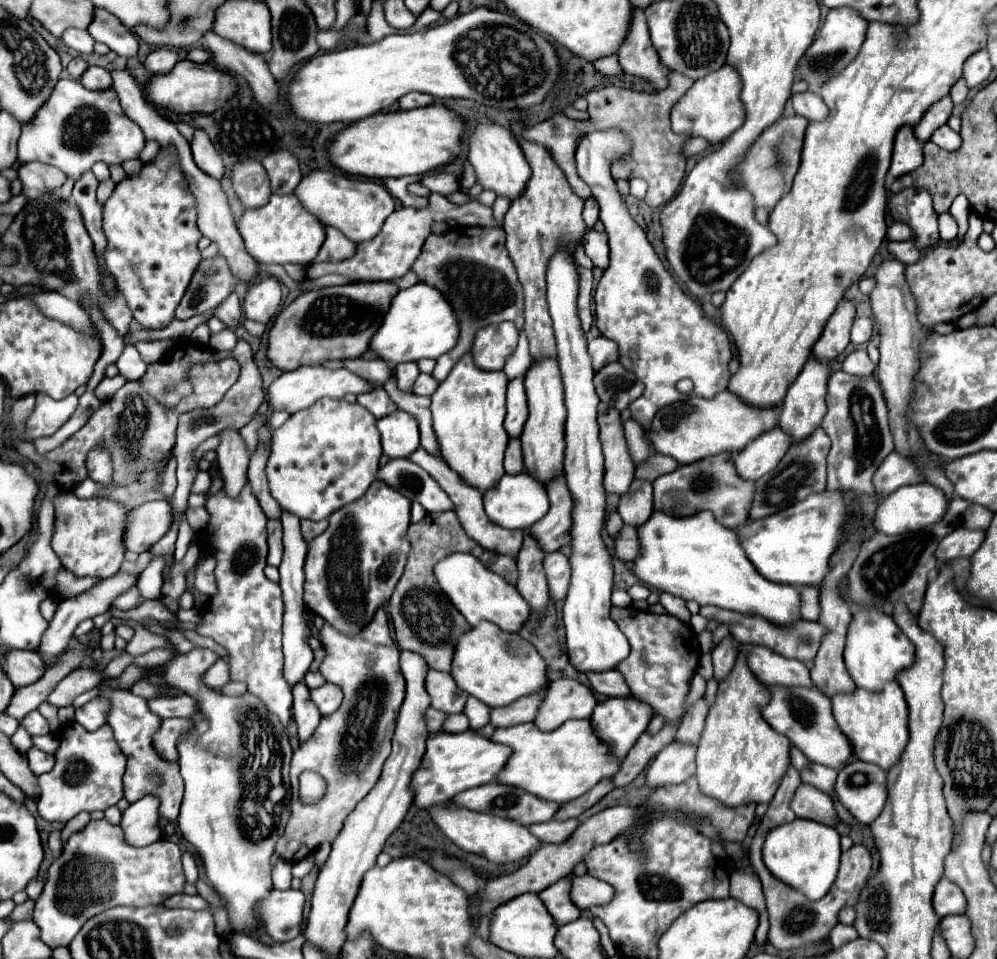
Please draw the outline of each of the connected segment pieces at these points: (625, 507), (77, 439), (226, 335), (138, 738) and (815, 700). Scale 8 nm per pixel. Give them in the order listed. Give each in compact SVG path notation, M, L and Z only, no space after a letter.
M633 481L627 495L621 495L619 515L625 525L639 527L647 523L653 513L653 485L649 481Z
M129 381L125 383L109 401L105 401L91 417L89 421L75 433L71 435L61 447L49 451L47 455L37 455L35 451L35 445L33 441L27 441L23 439L23 427L25 427L25 421L27 417L31 415L35 407L35 395L25 395L21 399L17 399L13 403L13 409L11 409L11 427L13 427L13 433L11 433L11 439L13 439L13 445L15 449L25 455L27 459L31 459L43 473L51 473L51 477L67 491L71 491L75 485L79 485L81 481L87 479L87 467L85 467L85 461L87 461L87 453L95 447L95 445L101 445L109 451L111 455L111 463L113 463L113 483L115 485L121 485L121 487L131 487L131 485L139 485L139 479L143 473L147 473L151 467L157 467L165 457L171 455L171 449L175 445L175 429L177 429L177 419L179 419L179 409L165 409L161 407L155 399L151 399L139 385L139 381Z
M225 329L219 335L213 335L209 341L209 347L215 351L233 351L237 345L237 335L233 329Z
M99 685L99 697L107 699L111 703L111 707L107 711L107 725L111 725L115 739L127 757L127 771L125 771L125 779L123 779L125 799L129 803L133 803L147 793L159 795L161 817L167 821L175 821L179 815L179 805L181 805L181 797L183 797L183 779L179 775L179 765L161 761L159 755L155 753L155 749L151 747L151 735L159 729L161 719L157 715L151 715L147 701L139 695L133 695L131 691Z
M767 687L771 693L771 701L761 709L763 719L779 733L783 733L795 747L799 747L811 761L839 769L845 767L847 759L851 759L851 745L847 737L839 731L833 711L831 699L811 687Z

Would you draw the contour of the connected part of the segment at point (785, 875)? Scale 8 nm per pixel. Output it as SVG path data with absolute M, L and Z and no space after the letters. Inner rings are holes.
M795 819L791 823L775 827L763 845L763 863L771 871L773 877L789 885L791 889L803 893L807 899L817 901L823 895L827 895L829 887L833 885L839 869L839 847L841 835L827 825L815 823L815 821L805 821L805 819Z

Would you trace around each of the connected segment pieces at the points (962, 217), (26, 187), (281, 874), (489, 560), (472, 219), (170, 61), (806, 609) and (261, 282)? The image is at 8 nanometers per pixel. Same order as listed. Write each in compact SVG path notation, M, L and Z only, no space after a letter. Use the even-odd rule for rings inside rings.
M957 195L955 201L953 201L953 205L951 205L951 209L949 209L949 213L955 217L955 221L957 221L957 225L959 225L957 243L961 243L963 237L965 237L965 231L967 231L967 227L969 227L967 219L969 219L969 213L971 213L967 197L965 197L965 195Z
M27 163L21 165L17 169L17 175L23 183L23 195L27 195L29 199L33 197L41 197L47 191L59 191L65 175L63 171L51 167L51 165L43 165L43 163Z
M279 859L273 869L273 885L275 887L291 887L291 863Z
M455 511L427 513L419 523L409 525L407 539L411 541L411 551L409 551L409 559L405 565L405 573L389 599L389 615L391 615L393 627L395 627L395 641L401 649L421 653L431 669L449 671L455 641L459 639L459 635L469 631L471 625L463 619L463 615L449 603L447 595L443 595L443 591L439 589L435 575L433 575L433 565L439 559L443 559L451 553L457 553L457 551L471 553L479 561L489 565L491 571L499 573L511 585L515 585L517 583L517 563L515 563L515 559L511 559L507 555L495 555L493 551L479 547L473 539L467 539L463 527L459 525Z
M431 193L429 195L429 205L423 209L415 209L415 207L399 207L397 211L393 211L387 221L383 223L381 231L369 239L369 241L361 241L357 243L355 255L339 261L339 263L311 263L307 267L307 279L317 279L321 275L327 273L335 273L335 275L343 275L347 279L351 279L353 283L361 283L361 281L393 281L397 277L403 277L415 263L415 259L419 257L423 243L427 241L427 237L431 235L431 225L435 221L451 221L455 219L459 225L479 225L479 227L495 227L495 219L491 219L491 207L477 203L477 201L467 201L463 205L455 205L449 203L447 197L439 195L439 193Z
M157 47L153 49L147 59L145 59L145 67L149 73L153 75L159 75L159 73L167 73L171 71L179 61L179 55L175 49L171 47Z
M801 587L801 595L803 595L803 605L801 605L803 617L809 621L817 621L819 619L819 589Z
M261 277L247 287L243 301L245 317L267 325L279 311L281 305L281 283L275 277Z

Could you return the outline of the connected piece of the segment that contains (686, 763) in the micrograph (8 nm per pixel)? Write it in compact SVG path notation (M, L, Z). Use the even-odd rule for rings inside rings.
M671 743L667 745L647 769L647 787L661 789L665 785L679 785L695 775L695 747Z

